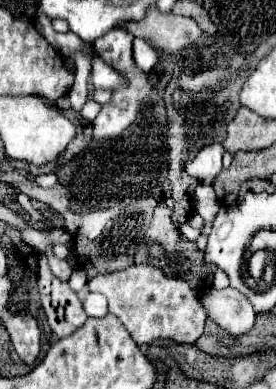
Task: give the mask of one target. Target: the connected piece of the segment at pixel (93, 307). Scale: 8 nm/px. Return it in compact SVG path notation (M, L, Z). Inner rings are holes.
M90 292L90 294L82 300L82 304L84 304L86 314L92 316L92 318L102 318L102 316L108 314L108 300L106 300L104 296L100 296L100 294L92 294L92 292Z

